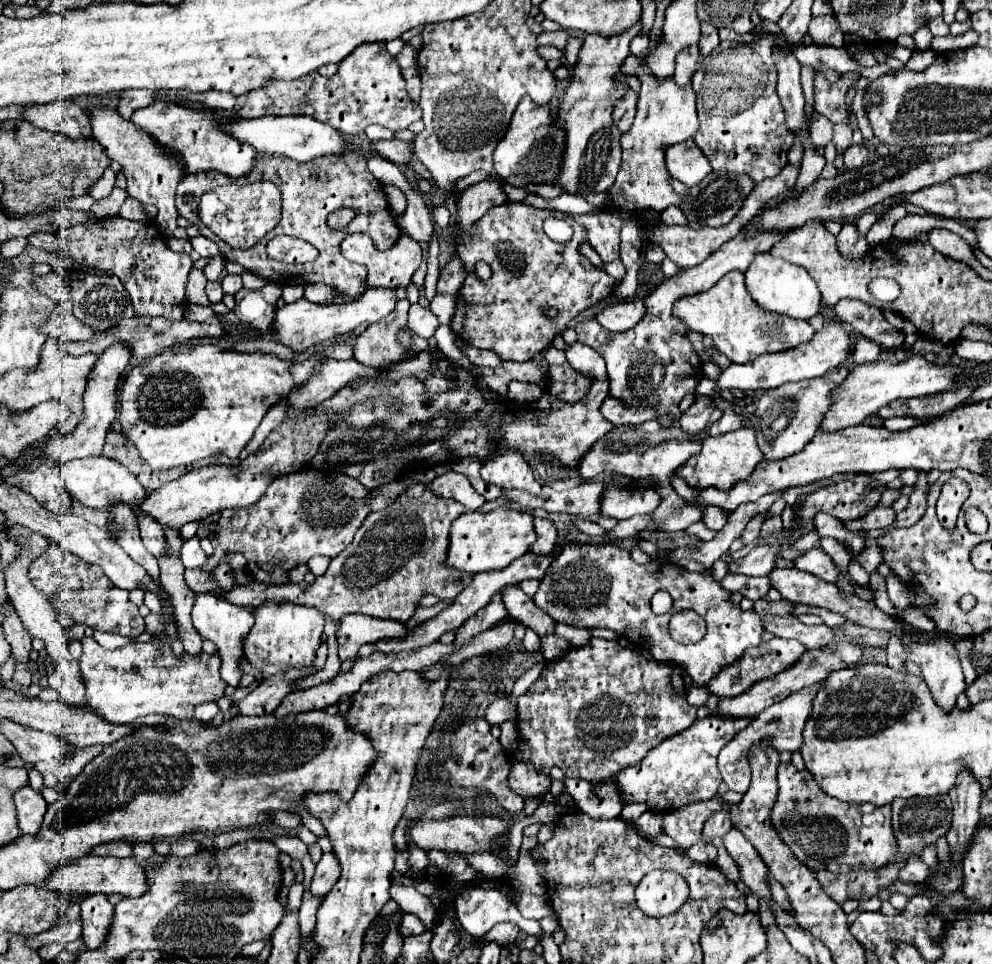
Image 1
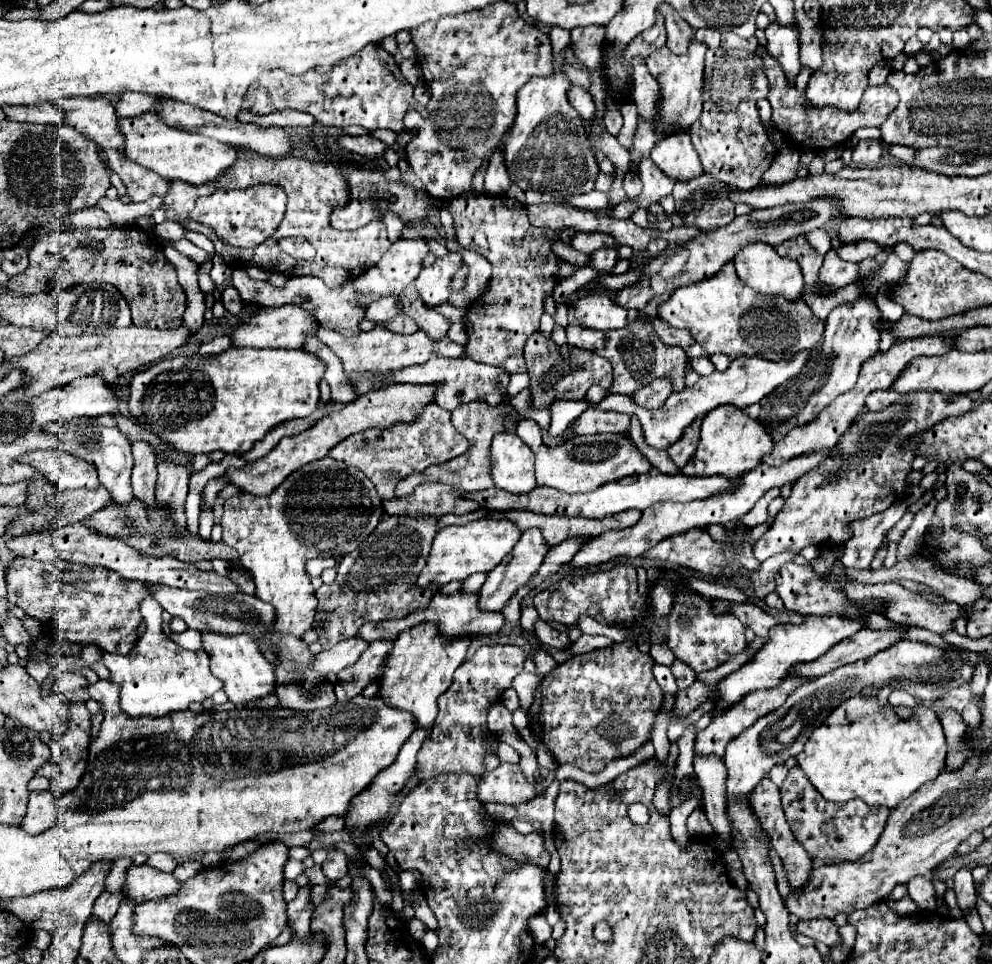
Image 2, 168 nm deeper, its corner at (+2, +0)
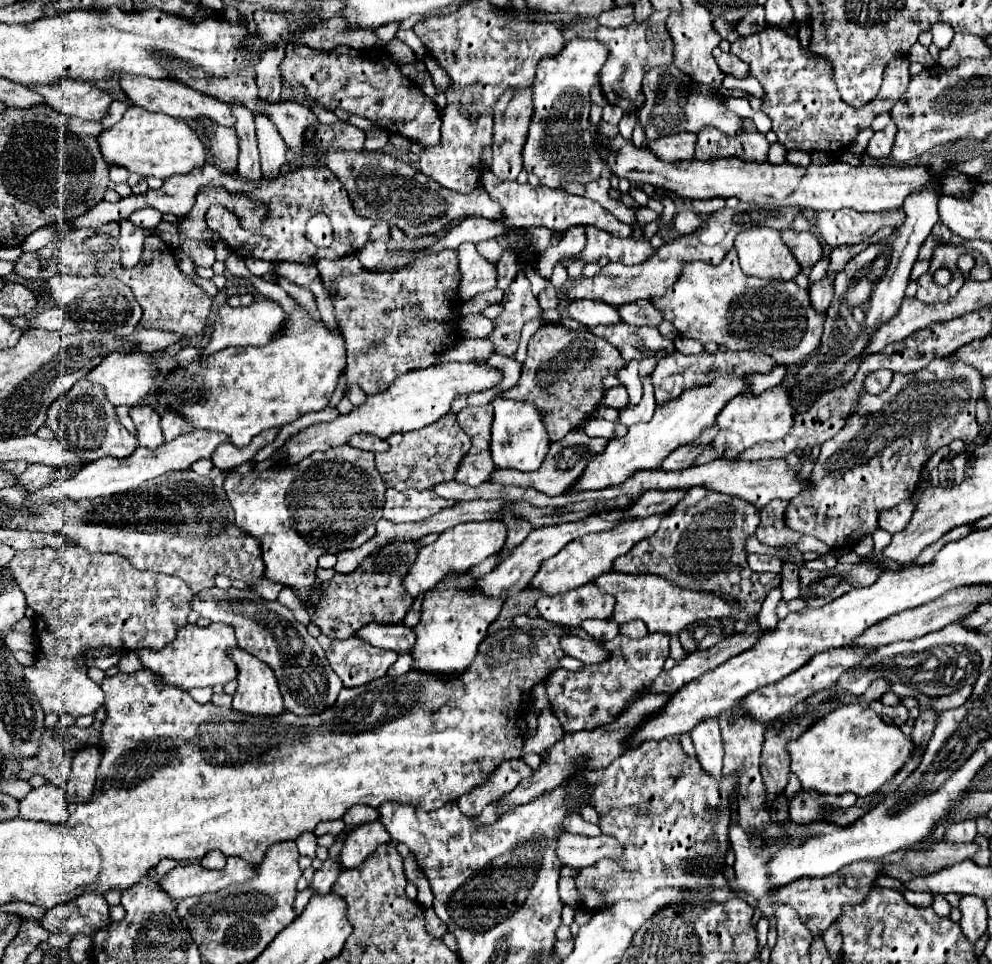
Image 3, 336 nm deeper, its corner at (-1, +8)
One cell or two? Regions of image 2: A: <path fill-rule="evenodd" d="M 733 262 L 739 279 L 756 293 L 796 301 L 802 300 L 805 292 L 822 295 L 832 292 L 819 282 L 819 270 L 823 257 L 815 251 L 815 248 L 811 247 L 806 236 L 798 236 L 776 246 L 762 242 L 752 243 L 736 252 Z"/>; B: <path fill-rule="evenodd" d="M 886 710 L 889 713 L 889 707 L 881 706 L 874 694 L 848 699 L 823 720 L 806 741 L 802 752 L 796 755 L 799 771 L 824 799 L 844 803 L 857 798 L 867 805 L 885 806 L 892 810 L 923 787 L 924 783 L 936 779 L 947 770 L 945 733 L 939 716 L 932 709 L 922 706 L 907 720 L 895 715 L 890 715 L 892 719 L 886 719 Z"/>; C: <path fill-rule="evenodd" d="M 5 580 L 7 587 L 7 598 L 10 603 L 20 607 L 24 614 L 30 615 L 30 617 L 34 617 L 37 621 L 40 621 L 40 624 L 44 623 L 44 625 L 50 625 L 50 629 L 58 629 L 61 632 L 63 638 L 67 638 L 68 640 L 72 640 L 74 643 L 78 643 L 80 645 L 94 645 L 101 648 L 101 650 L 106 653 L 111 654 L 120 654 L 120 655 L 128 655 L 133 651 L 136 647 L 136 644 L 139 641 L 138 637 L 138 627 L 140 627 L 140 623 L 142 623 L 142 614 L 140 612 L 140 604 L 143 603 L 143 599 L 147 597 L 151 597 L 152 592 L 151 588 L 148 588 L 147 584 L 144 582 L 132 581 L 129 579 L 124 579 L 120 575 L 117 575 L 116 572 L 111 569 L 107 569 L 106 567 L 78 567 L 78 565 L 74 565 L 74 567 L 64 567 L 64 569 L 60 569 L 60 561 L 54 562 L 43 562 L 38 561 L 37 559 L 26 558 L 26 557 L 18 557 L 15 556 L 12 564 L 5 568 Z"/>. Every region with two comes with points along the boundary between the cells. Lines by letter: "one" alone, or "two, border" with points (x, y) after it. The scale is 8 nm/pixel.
A: two, border (775, 246), (774, 249), (779, 254), (791, 258), (799, 266), (804, 279), (805, 291)
B: one
C: one

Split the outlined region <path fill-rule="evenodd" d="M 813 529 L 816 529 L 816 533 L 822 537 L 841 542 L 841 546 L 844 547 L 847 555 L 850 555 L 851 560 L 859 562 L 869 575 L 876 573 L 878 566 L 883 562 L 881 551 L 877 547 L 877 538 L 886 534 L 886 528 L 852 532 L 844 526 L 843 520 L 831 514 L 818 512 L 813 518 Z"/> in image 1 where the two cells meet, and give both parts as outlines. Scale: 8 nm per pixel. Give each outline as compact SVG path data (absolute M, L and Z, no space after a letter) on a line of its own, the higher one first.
M818 512L813 518L813 529L822 537L837 539L838 542L845 542L852 547L852 550L860 552L863 549L864 532L849 531L843 524L843 520L831 514Z
M881 528L865 531L863 534L863 549L861 549L860 552L852 550L849 544L841 542L841 546L844 547L847 555L850 555L851 560L859 562L859 565L862 566L863 570L867 571L869 575L876 573L878 566L883 562L881 551L879 551L879 547L877 547L877 538L886 534L886 530L886 528Z

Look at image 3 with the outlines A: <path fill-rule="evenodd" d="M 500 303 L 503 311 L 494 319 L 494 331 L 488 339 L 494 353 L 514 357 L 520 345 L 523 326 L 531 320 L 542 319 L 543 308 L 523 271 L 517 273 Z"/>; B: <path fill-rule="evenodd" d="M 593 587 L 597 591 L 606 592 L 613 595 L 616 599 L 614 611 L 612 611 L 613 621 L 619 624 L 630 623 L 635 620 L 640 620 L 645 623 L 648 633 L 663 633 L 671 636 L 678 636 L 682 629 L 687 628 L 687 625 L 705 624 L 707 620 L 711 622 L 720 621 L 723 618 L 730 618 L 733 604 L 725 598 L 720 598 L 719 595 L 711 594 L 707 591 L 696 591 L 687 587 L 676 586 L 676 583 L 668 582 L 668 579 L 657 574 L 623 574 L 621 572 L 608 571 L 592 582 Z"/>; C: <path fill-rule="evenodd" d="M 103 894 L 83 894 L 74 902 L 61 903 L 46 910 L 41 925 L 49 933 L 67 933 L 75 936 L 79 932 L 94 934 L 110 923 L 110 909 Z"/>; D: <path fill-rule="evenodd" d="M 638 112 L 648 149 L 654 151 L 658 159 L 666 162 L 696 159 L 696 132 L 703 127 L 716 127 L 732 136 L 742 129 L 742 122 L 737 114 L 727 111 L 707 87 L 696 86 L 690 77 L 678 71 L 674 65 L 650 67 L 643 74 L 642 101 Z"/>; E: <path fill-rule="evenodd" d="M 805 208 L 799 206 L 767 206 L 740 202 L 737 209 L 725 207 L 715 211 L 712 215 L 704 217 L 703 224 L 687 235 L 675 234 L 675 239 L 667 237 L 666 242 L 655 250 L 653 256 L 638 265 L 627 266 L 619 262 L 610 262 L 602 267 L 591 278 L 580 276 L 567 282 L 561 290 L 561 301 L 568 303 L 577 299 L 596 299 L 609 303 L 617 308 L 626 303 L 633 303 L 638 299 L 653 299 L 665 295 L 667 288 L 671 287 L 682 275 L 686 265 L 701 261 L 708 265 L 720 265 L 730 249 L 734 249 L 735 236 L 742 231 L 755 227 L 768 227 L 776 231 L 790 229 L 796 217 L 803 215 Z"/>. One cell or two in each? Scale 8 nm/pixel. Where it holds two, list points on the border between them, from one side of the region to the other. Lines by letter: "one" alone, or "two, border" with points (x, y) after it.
A: one
B: one
C: one
D: two, border (695, 132), (687, 130), (674, 131), (648, 142)
E: one

